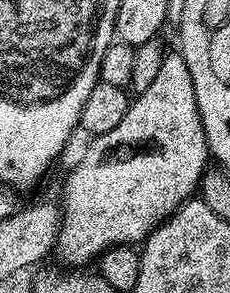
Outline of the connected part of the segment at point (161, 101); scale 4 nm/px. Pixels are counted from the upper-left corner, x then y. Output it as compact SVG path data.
M168 53L153 84L149 84L149 88L145 88L145 92L138 94L128 105L125 120L121 120L113 132L92 137L90 142L91 147L72 168L63 186L57 255L63 261L60 263L71 268L86 267L86 262L94 263L117 246L135 246L146 242L171 213L198 191L203 171L209 166L209 151L197 108L197 96L193 96L193 76L189 76L183 55Z

